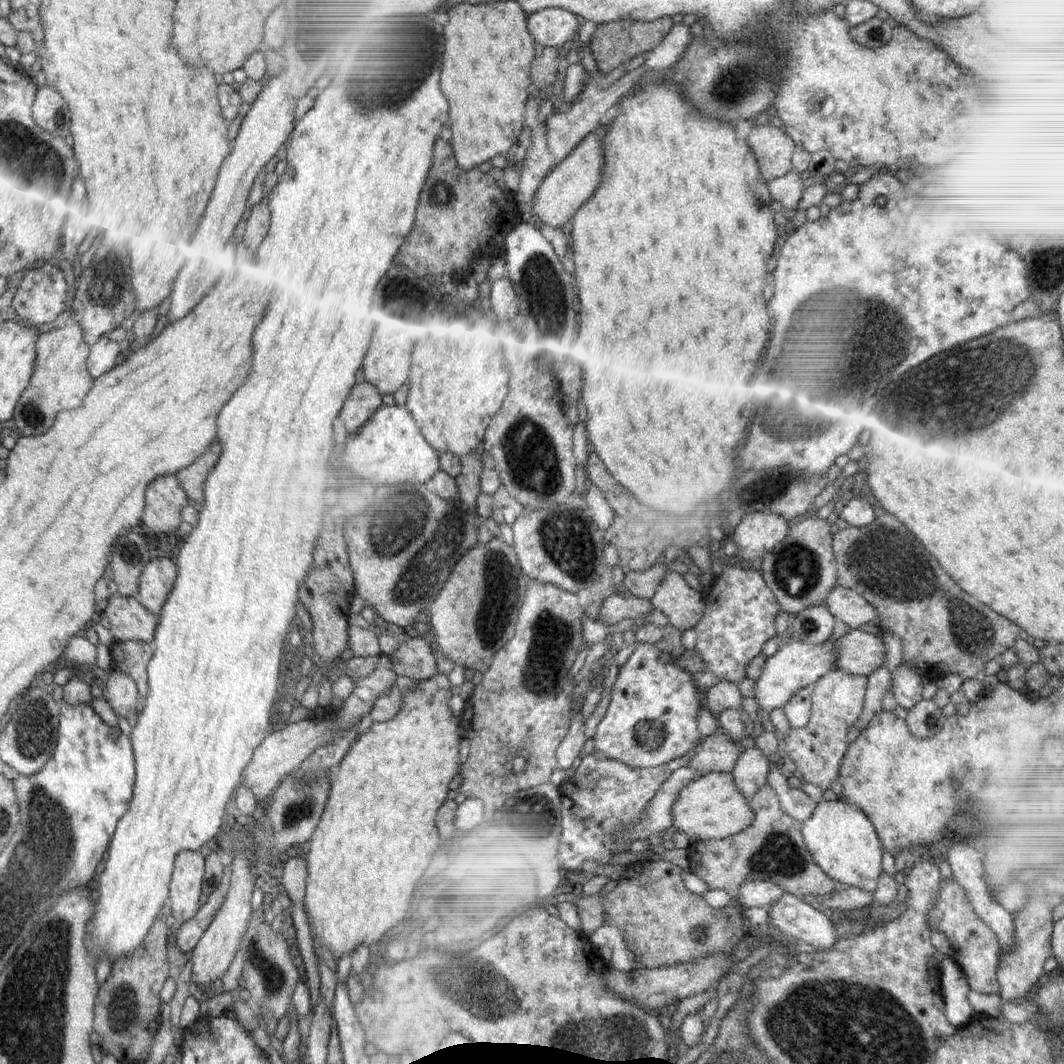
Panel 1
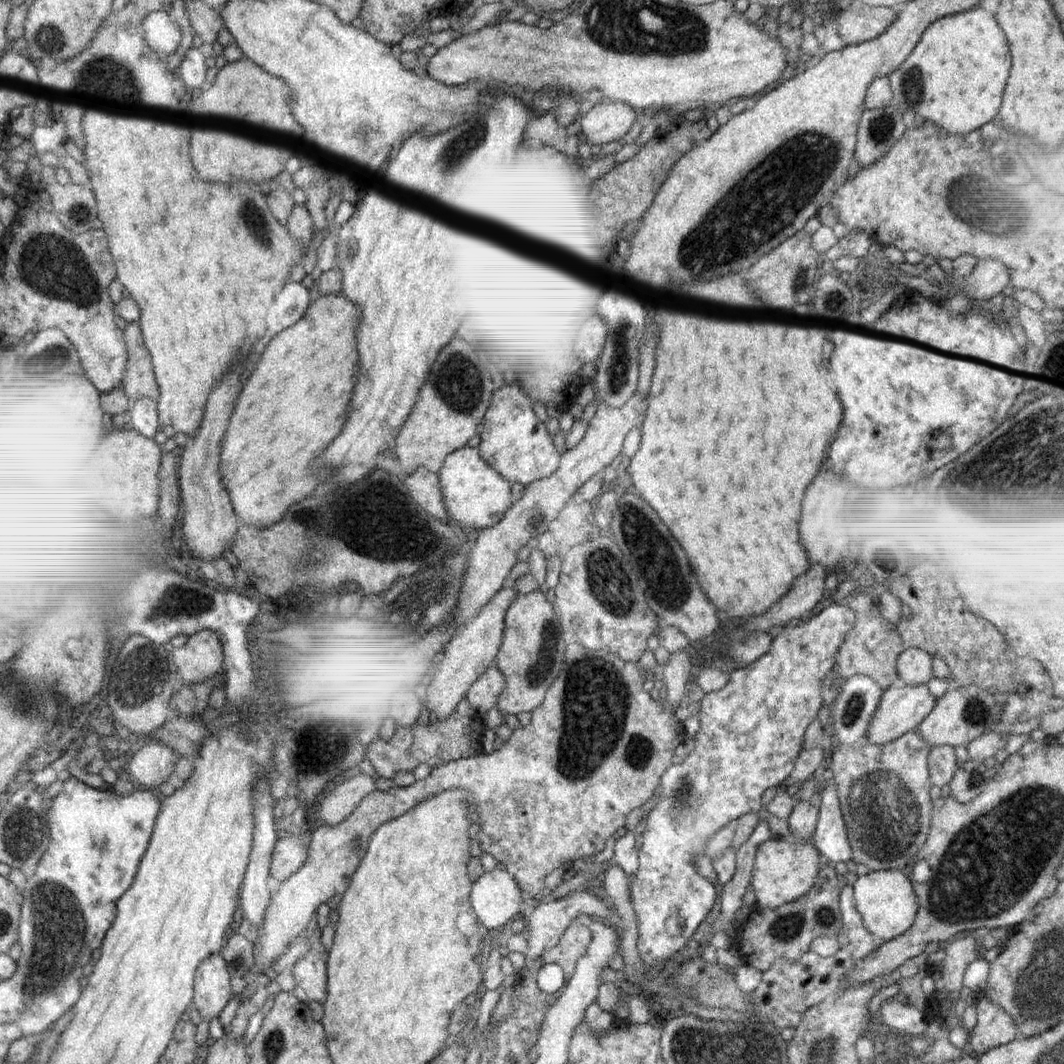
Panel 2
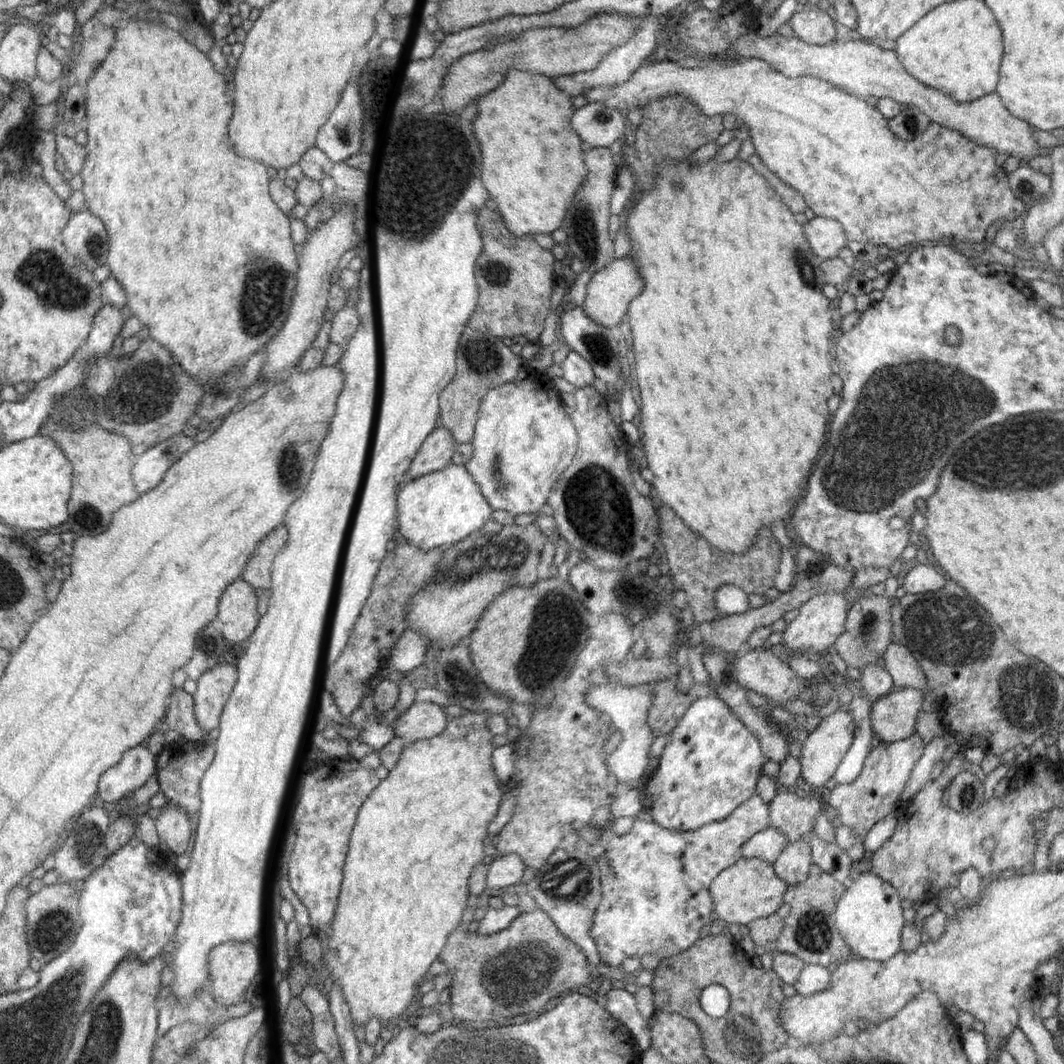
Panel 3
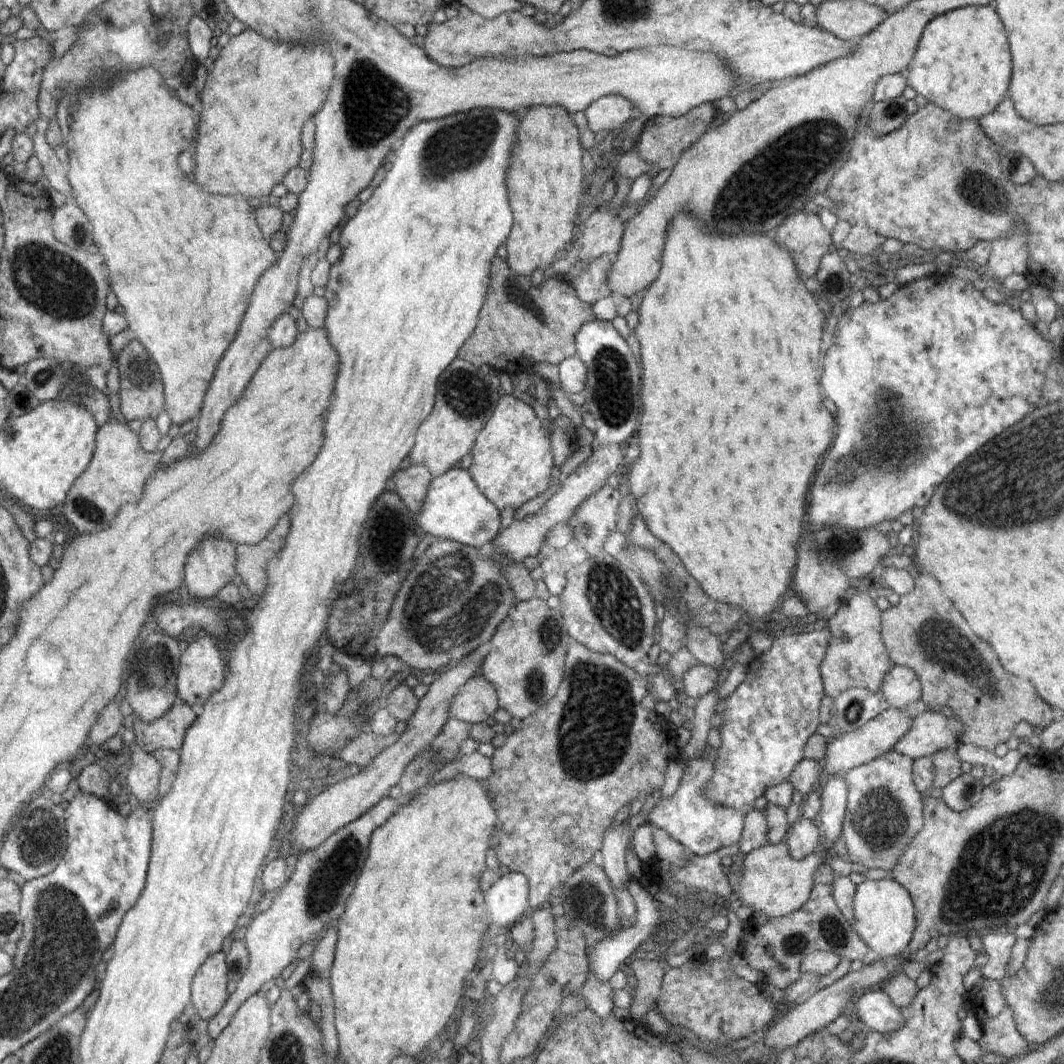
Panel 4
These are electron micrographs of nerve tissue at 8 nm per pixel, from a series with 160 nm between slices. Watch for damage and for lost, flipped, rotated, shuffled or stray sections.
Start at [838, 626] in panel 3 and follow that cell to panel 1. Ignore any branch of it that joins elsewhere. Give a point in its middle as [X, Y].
[759, 532]

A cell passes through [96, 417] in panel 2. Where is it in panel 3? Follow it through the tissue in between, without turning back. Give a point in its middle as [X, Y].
[26, 490]

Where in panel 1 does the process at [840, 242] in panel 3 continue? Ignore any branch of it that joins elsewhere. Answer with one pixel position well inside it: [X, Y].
[775, 149]

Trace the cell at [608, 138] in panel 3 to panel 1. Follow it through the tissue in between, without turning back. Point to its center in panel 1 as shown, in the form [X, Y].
[552, 27]

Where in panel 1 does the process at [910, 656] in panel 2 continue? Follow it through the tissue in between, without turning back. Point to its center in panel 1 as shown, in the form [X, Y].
[853, 612]

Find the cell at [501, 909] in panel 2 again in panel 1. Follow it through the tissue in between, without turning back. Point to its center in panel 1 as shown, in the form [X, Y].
[470, 814]

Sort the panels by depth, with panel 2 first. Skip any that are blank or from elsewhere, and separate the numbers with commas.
2, 4, 1, 3

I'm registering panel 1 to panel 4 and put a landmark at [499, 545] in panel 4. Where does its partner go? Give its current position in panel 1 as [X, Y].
[446, 486]

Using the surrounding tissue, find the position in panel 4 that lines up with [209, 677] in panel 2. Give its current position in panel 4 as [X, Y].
[208, 680]

